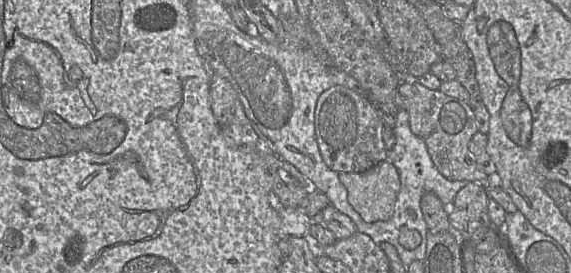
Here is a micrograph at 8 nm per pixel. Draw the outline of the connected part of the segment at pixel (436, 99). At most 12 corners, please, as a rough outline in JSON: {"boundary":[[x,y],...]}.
{"boundary":[[403,79],[411,131],[438,171],[488,190],[468,148],[479,131],[460,99]]}

